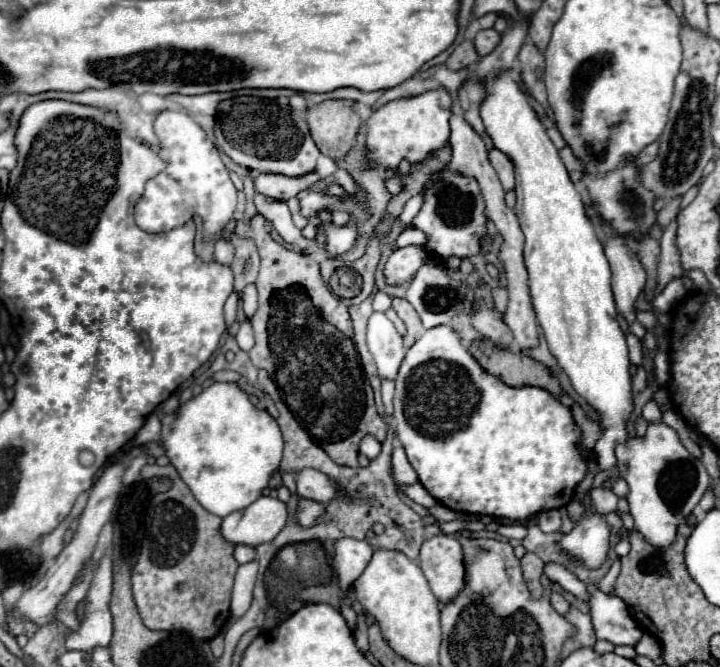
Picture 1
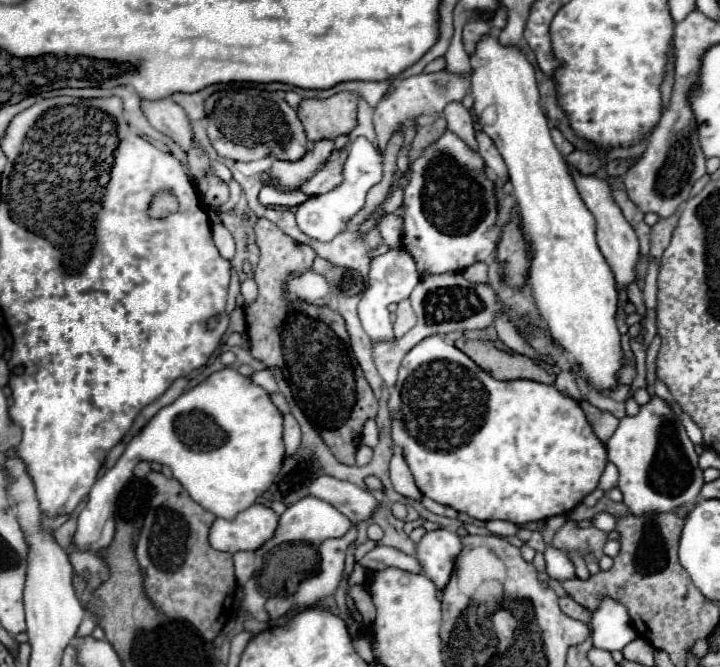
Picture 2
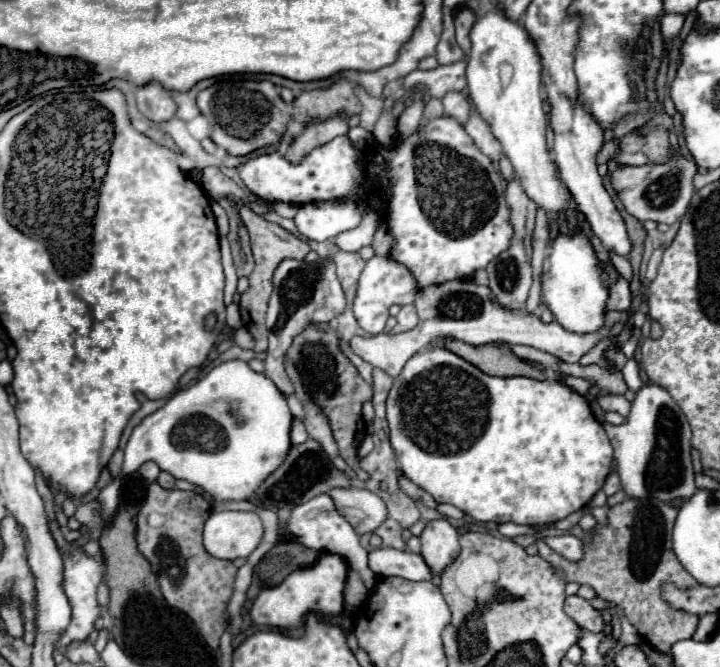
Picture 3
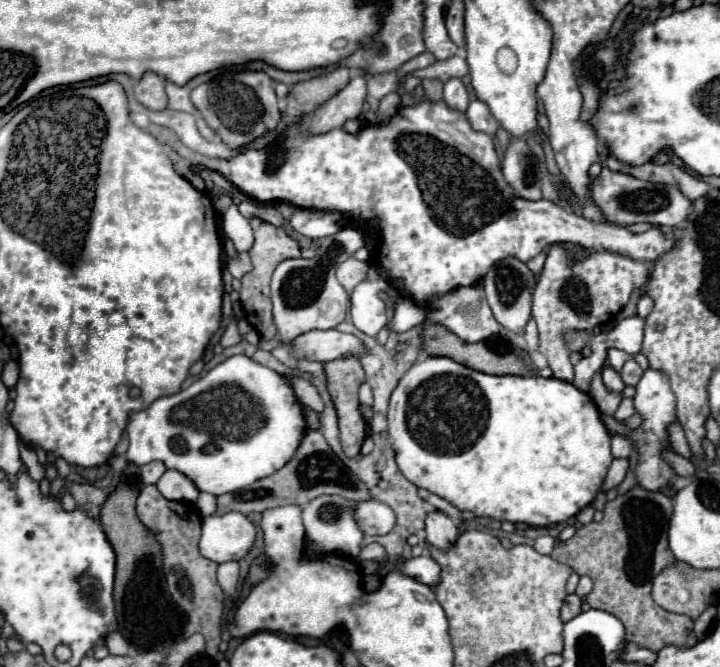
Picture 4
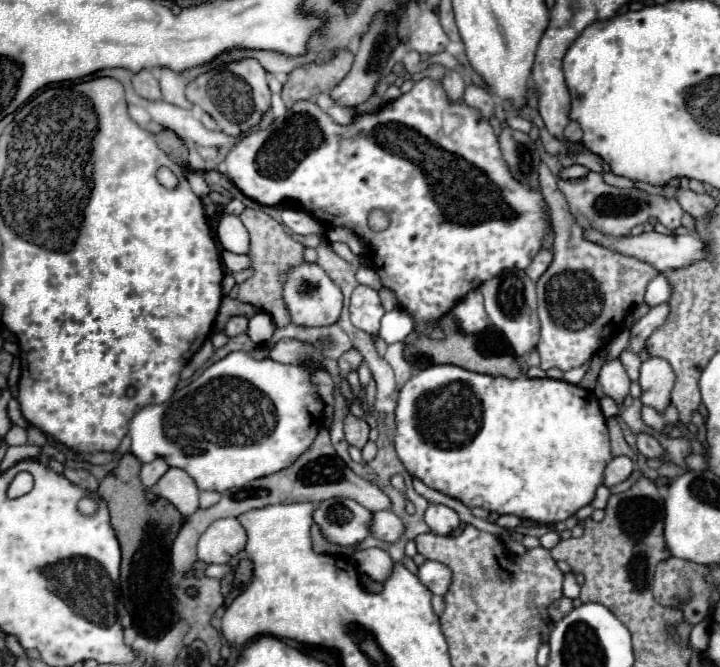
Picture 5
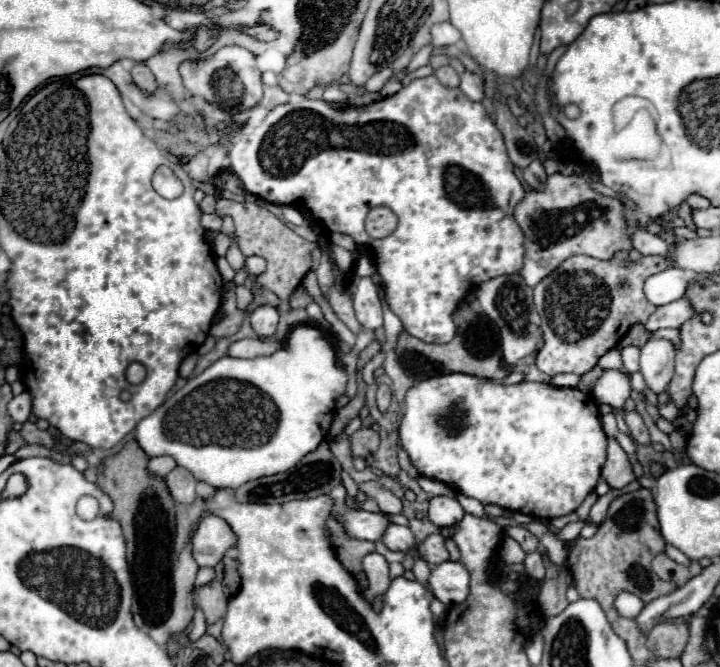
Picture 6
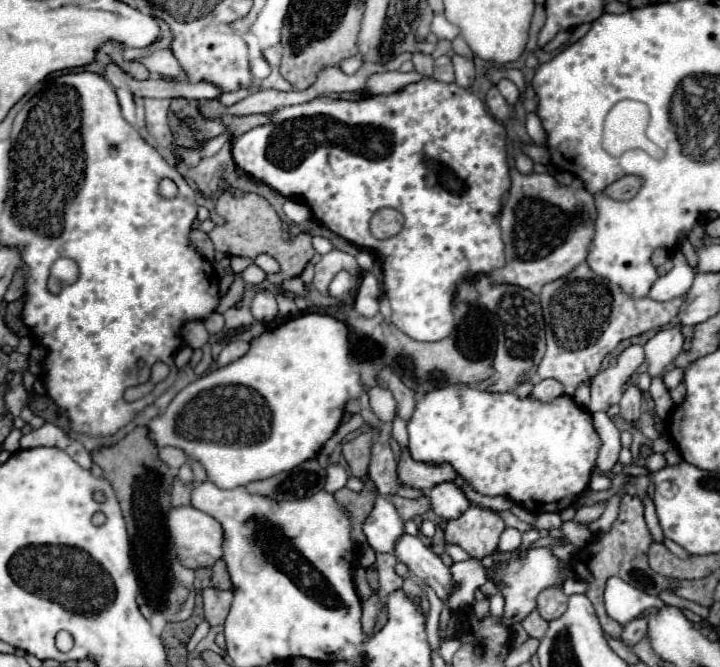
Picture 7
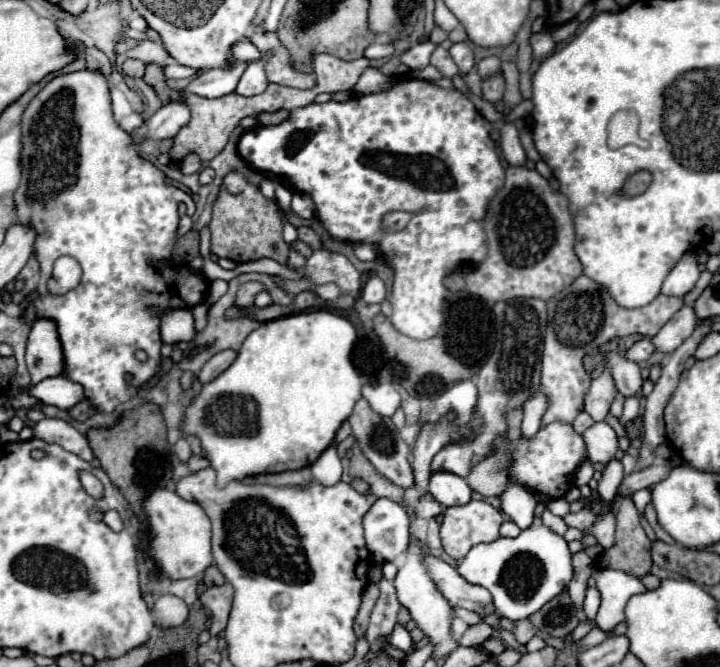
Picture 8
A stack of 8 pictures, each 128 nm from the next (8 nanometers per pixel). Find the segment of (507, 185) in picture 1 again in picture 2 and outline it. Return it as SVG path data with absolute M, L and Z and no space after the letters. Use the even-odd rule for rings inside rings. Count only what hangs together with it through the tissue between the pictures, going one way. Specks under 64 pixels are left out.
M482 130L476 132L476 142L478 142L478 152L480 152L480 156L484 158L490 174L492 174L494 178L498 178L500 182L506 182L506 180L508 180L508 170L506 170L506 166L504 166L504 160L500 158L500 152L496 150L494 142L492 142Z

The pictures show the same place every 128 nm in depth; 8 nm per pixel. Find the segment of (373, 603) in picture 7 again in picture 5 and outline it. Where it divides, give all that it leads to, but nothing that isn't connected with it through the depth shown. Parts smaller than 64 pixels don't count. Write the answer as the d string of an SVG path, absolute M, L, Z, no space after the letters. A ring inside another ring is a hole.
M368 548L368 550L358 550L354 554L354 562L360 572L368 574L374 582L386 582L394 570L392 558L380 550L380 548Z

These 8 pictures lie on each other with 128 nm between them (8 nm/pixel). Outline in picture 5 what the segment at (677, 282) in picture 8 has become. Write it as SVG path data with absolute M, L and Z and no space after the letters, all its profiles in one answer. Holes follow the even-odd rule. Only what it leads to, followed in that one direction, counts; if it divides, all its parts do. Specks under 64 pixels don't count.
M658 274L646 288L646 296L644 296L644 302L648 306L658 306L662 302L668 302L672 296L672 284L668 280L666 274Z

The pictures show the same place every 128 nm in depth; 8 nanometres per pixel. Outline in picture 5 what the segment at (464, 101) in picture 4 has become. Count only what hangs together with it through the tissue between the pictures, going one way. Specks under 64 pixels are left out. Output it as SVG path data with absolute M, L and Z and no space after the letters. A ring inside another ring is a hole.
M446 70L444 78L442 78L442 86L444 86L450 100L462 100L466 84L464 84L464 78L458 70Z

